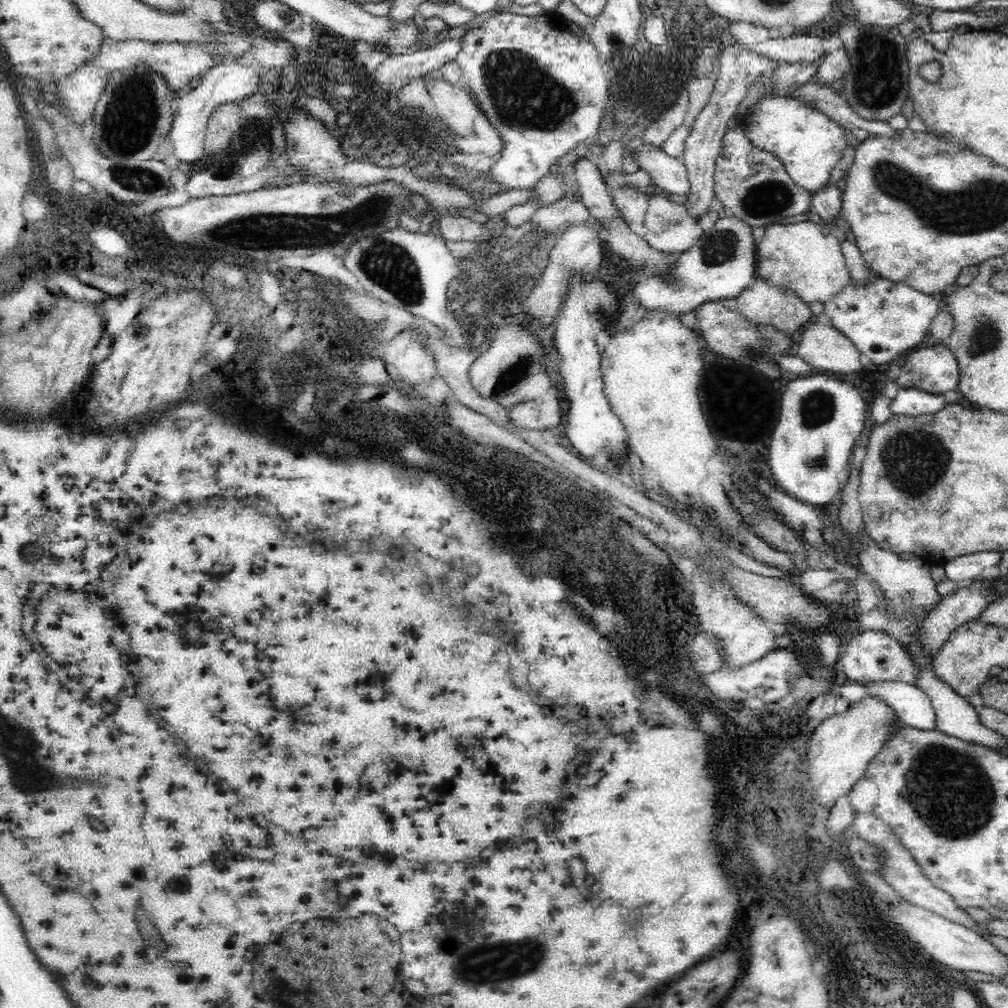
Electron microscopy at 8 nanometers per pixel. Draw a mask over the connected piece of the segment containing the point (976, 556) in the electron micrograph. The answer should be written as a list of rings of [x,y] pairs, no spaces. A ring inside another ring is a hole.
[[[980,551],[964,556],[954,557],[952,560],[939,565],[945,572],[945,578],[955,582],[956,588],[966,588],[972,584],[988,568],[1000,564],[1000,552]]]

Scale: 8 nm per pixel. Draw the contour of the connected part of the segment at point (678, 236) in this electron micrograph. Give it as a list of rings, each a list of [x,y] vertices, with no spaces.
[[[659,194],[648,199],[644,225],[646,242],[652,248],[668,254],[686,252],[701,234],[697,220],[685,211],[683,205],[673,205]]]

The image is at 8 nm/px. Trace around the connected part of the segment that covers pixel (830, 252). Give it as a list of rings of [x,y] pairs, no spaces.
[[[802,221],[793,224],[773,224],[767,227],[762,241],[755,246],[755,279],[767,282],[784,292],[791,292],[798,300],[801,300],[809,307],[812,304],[826,304],[844,292],[844,288],[851,282],[849,270],[845,263],[845,256],[842,252],[841,242],[832,235],[833,226],[824,225],[822,222]]]

